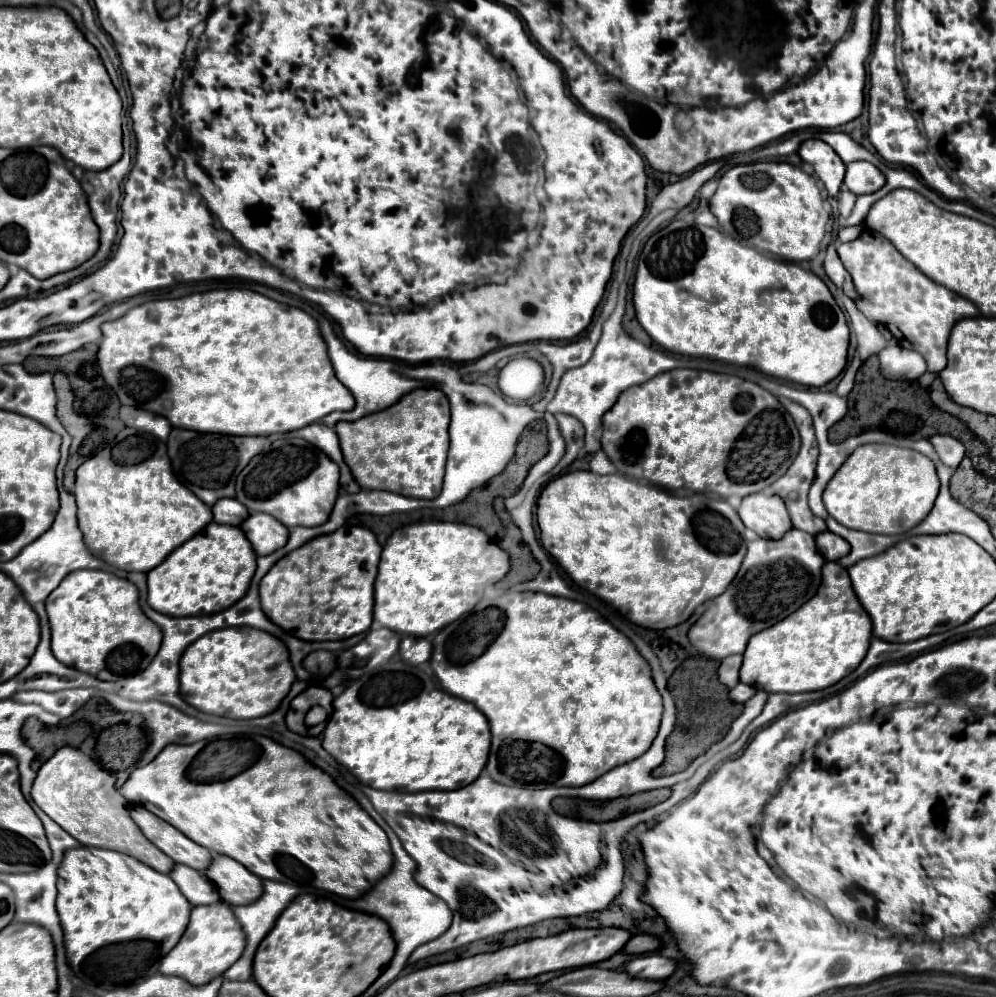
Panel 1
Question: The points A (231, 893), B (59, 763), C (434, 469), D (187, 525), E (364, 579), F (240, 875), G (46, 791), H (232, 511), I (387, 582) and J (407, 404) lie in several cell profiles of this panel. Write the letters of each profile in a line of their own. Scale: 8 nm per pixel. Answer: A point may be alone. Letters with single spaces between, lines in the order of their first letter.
A F
B G
C J
D
E
H
I

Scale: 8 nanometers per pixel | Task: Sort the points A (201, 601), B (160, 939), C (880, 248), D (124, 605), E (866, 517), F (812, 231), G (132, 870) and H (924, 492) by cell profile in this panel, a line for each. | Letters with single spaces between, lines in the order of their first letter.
A
B G
C
D
E H
F

